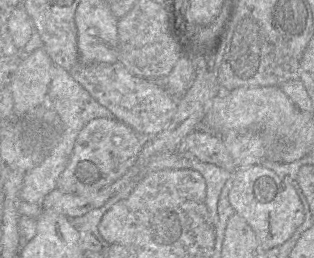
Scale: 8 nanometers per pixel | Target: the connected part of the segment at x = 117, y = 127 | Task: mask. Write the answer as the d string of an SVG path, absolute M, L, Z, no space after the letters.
M114 117L90 120L76 137L71 157L57 179L57 187L66 193L88 195L110 185L135 163L143 144L150 137L137 134Z

